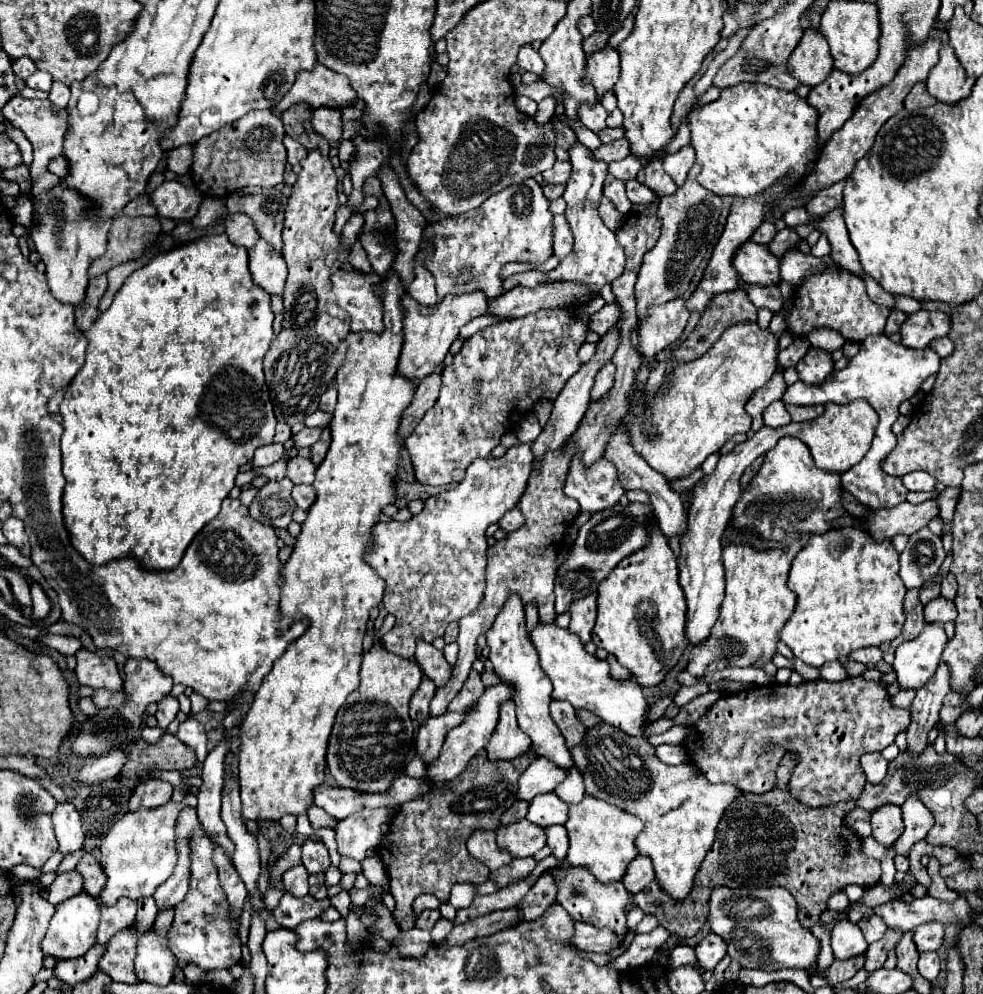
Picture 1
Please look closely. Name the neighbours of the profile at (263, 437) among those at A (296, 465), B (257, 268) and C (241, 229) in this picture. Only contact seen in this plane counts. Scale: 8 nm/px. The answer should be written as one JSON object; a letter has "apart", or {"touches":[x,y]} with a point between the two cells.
{"A":"apart","B":{"touches":[252,277]},"C":{"touches":[235,244]}}

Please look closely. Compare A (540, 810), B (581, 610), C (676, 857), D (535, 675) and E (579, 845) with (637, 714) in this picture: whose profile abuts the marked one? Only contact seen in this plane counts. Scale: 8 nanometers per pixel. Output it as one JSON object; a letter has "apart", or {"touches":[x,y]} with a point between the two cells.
{"A":"apart","B":{"touches":[576,636]},"C":{"touches":[620,729]},"D":{"touches":[540,666]},"E":"apart"}

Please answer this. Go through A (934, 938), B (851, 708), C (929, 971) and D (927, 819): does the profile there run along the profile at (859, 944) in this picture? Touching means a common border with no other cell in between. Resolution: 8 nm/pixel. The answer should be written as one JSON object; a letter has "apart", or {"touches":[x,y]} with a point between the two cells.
{"A":"apart","B":"apart","C":"apart","D":"apart"}

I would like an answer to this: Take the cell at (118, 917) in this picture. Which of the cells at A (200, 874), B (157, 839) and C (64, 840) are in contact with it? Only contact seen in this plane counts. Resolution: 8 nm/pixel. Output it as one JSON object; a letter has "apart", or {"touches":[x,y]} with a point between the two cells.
{"A":"apart","B":{"touches":[117,900]},"C":"apart"}

